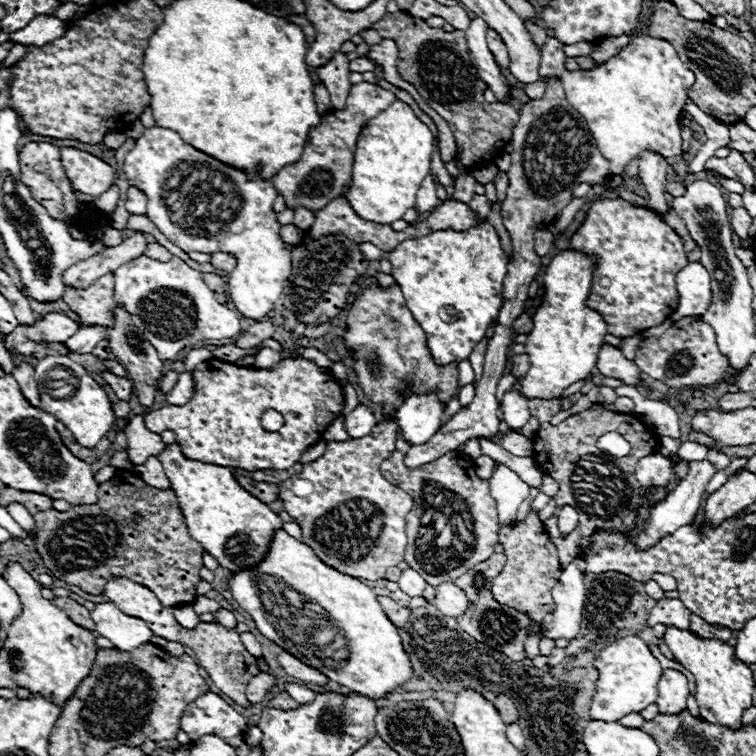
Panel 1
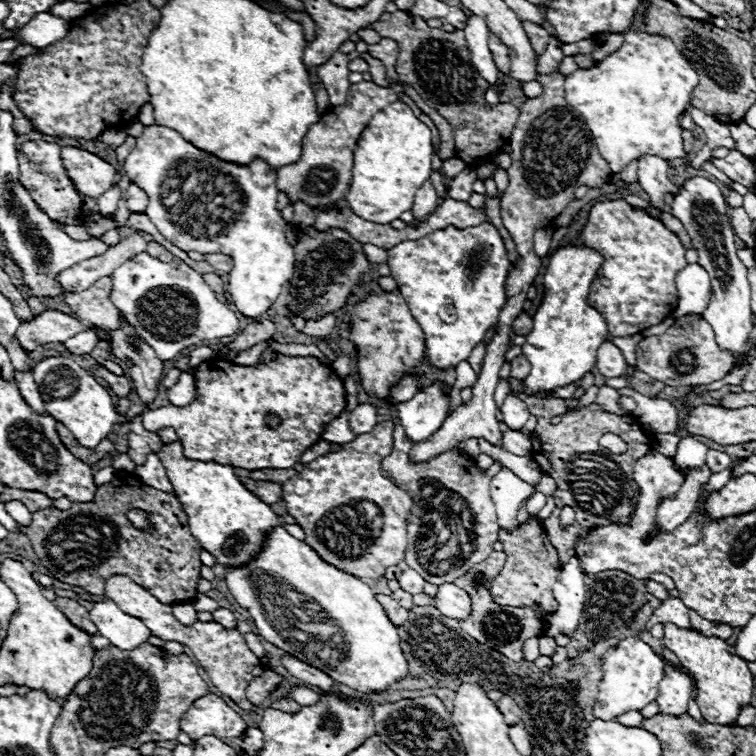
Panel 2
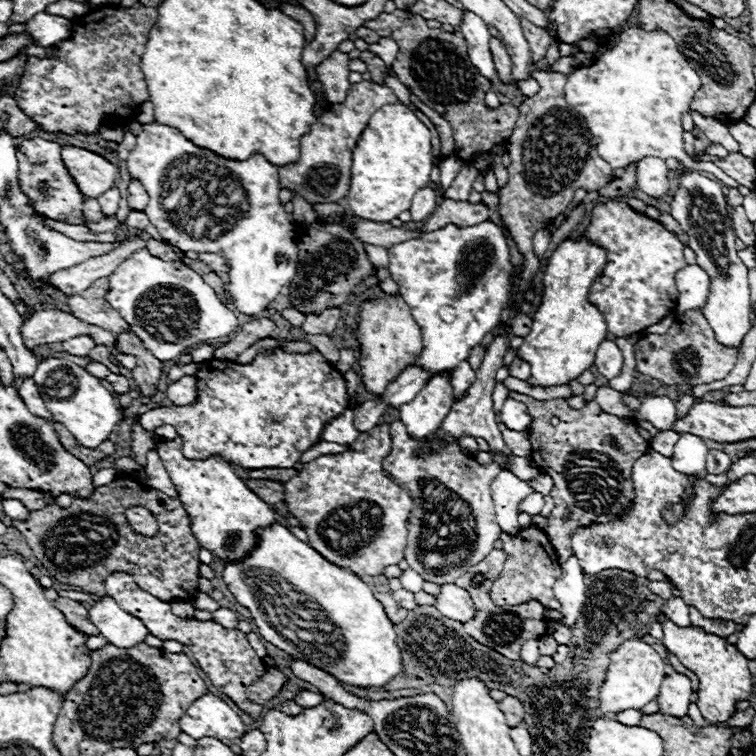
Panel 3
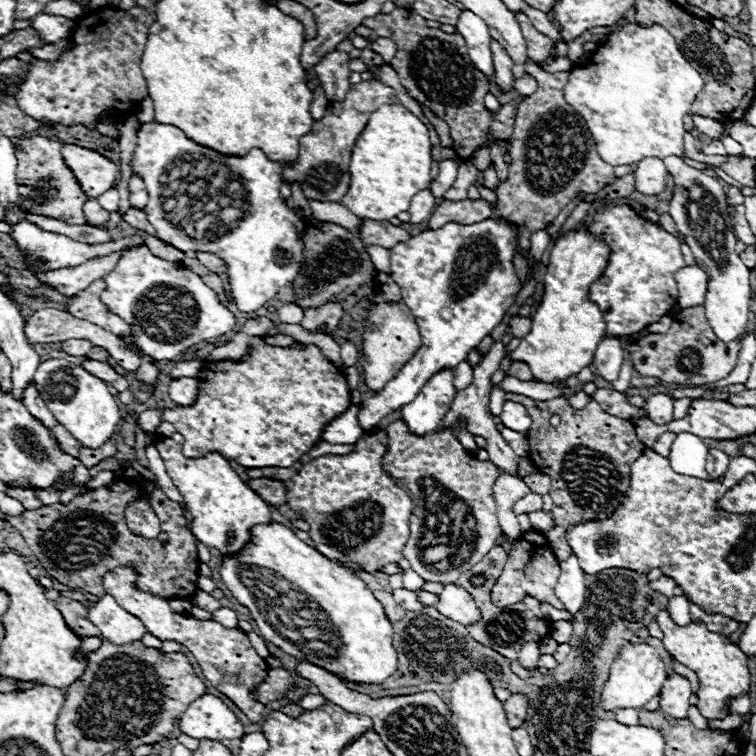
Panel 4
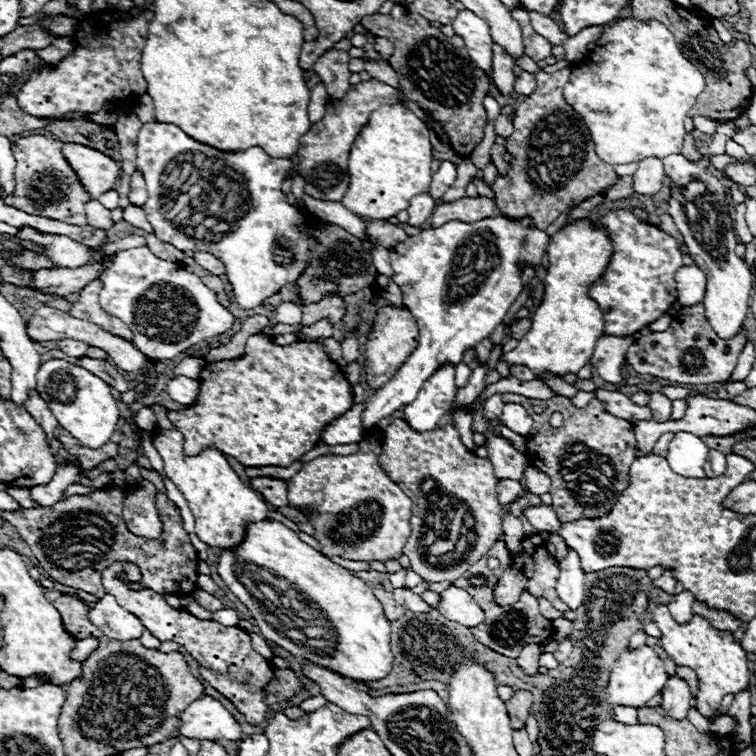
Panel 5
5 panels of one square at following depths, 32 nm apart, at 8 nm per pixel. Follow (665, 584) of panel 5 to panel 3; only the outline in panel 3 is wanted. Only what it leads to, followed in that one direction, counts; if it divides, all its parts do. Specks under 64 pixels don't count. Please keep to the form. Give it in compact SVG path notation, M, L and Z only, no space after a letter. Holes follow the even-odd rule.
M648 582L648 588L650 588L656 596L660 596L660 598L664 598L664 600L672 598L672 586L670 586L668 582Z

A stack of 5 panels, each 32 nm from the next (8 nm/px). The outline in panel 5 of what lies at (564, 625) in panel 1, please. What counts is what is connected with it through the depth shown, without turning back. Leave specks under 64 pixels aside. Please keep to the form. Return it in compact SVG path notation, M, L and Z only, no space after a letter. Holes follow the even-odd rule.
M570 548L566 560L560 562L560 576L556 584L556 594L570 610L578 610L584 602L584 570L580 568L580 558Z

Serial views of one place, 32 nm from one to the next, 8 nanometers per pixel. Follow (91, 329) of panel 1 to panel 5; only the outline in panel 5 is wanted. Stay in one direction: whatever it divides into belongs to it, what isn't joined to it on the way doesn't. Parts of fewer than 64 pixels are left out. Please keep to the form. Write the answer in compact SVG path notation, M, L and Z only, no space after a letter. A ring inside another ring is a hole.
M58 340L58 346L60 346L60 350L64 352L64 354L68 354L68 356L74 356L74 358L82 358L82 356L86 356L86 350L90 348L90 344L86 344L86 342L80 342L80 340Z

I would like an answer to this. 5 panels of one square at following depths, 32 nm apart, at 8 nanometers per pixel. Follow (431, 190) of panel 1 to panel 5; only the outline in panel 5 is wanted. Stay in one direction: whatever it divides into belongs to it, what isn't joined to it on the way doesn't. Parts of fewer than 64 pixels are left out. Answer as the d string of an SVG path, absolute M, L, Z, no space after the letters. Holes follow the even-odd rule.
M428 192L418 194L416 198L412 198L412 204L408 208L408 214L410 214L408 224L410 226L422 226L432 216L434 208L436 208L436 200Z

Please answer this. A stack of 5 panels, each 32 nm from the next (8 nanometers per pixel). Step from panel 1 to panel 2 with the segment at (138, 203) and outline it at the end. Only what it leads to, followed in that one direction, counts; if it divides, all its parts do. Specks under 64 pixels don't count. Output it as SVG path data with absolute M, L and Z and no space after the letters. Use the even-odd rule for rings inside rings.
M130 184L128 192L126 192L126 208L130 212L144 212L148 204L148 196L144 190L136 188L136 184Z

